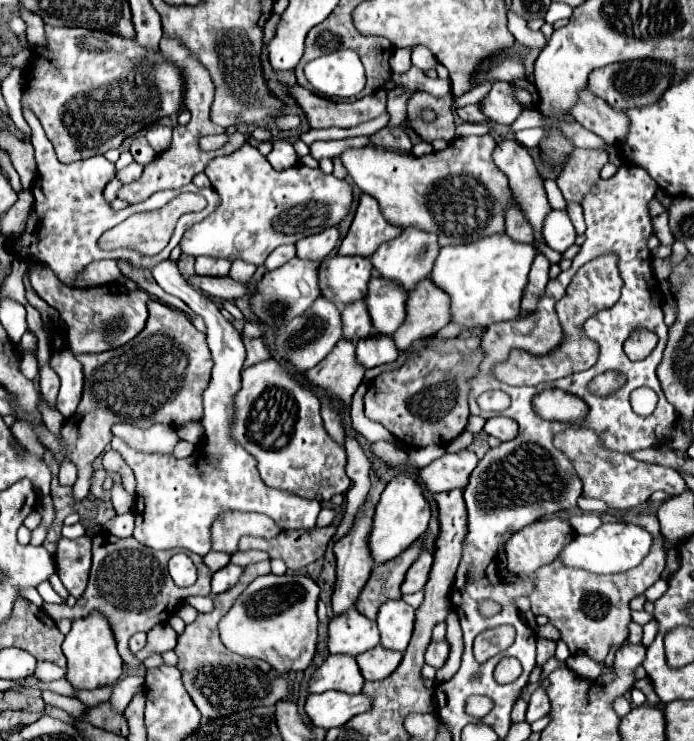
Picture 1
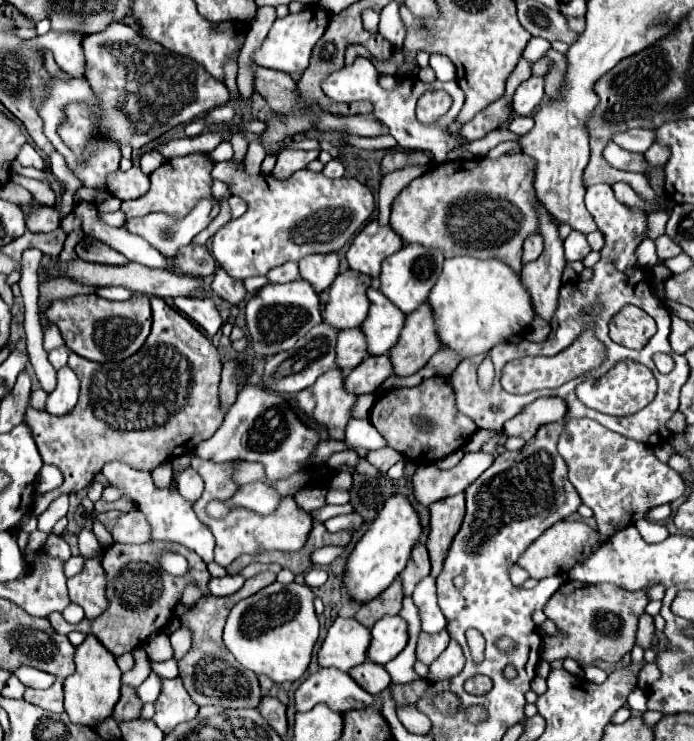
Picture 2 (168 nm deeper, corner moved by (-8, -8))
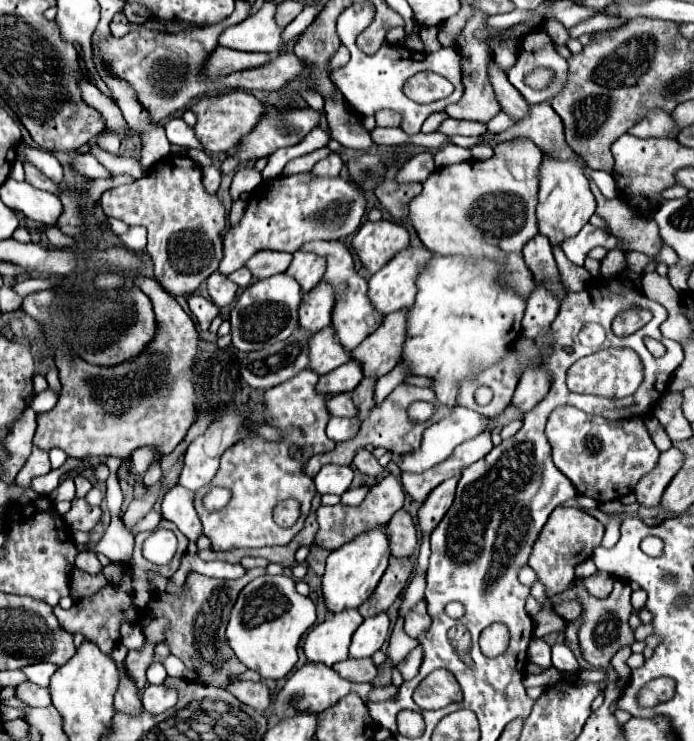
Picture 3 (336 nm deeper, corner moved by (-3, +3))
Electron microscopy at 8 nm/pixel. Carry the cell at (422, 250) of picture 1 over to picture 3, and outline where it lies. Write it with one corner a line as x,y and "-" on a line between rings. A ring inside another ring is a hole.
405,247
399,253
395,253
391,257
391,261
387,261
371,279
369,279
369,299
375,305
375,309
379,309
381,313
393,313
405,307
411,307
415,303
415,295
417,295
417,275
425,269
425,265
435,257
433,251
425,249
425,247

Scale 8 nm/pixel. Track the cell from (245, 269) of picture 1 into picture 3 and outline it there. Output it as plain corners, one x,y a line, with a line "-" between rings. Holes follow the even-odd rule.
237,269
235,273
231,273
229,275
231,277
231,281
235,281
239,287
249,287
251,285
251,279
253,279
253,275
251,275
251,271
249,269

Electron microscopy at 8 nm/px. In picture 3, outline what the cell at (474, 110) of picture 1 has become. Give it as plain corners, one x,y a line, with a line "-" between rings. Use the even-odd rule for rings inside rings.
447,119
447,121
441,123
439,131
445,133
447,137
453,137
453,135
483,135
487,131
487,125
485,123
479,123
479,121

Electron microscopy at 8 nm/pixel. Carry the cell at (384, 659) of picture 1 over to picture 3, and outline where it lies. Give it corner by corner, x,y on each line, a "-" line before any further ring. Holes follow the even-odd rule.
345,659
341,663
335,663
333,669
343,677
343,679
349,679
349,681
355,681
355,683
371,683
377,675
377,667
373,663
373,659

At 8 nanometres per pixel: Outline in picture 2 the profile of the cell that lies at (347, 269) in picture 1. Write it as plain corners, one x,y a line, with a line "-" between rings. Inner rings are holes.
352,270
346,274
338,274
328,288
330,298
320,312
322,322
328,322
332,324
332,328
338,330
358,328
364,322
370,306
366,298
368,286
370,286
368,276
360,276

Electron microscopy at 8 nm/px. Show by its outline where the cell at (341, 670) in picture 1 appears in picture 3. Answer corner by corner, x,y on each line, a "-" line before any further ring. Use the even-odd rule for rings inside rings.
305,663
301,669
297,669
293,675
289,675
285,687
277,693
275,701
271,703
269,713
273,715
273,719
281,721
287,717
293,717
295,713
321,713
327,707
335,705
339,699
343,699
349,693
357,693
365,703
367,703
367,695
371,693
373,685
371,683
351,683
347,679
343,679
341,675
337,675
331,667
321,665
321,663

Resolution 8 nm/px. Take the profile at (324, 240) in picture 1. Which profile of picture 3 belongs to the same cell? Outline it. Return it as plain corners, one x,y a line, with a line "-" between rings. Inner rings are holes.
293,253
293,261
287,269
287,275
295,277
301,285
303,291
311,291
323,277
323,273
327,271
327,261
323,261
321,255
315,253

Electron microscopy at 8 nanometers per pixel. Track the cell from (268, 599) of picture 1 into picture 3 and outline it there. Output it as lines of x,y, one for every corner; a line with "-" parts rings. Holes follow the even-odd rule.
261,575
243,587
227,623
227,639
237,659
263,679
281,679
297,663
301,635
315,623
315,605
295,589
287,575

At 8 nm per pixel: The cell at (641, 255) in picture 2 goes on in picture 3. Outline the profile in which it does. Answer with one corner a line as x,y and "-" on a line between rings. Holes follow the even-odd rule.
585,225
575,237
567,237
561,245
567,259
575,265
583,265
583,259
593,247
605,247
605,249
621,249
621,241
613,237
611,233
605,233
601,229
595,229
593,225

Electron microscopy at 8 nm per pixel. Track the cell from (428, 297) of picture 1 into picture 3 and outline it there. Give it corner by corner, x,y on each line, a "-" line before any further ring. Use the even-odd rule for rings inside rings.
409,309
387,315
381,327
351,351
351,357
363,365
365,377
383,377
403,359
407,315

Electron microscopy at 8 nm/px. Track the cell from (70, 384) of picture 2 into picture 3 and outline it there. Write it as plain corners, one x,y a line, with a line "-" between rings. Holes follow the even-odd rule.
49,387
49,389
45,389
45,391
41,391
41,393
37,393
37,395
33,397
31,407
33,407
37,413
41,413
41,411
51,411
51,409
55,407
57,399
59,399
59,391
55,391
55,389

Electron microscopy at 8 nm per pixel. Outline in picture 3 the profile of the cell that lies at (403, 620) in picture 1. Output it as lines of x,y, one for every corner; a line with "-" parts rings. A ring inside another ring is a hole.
379,613
373,617
367,617
359,629
353,633
353,641
349,647
349,655
363,659
371,657
375,651
379,651
389,637
389,617
387,613

